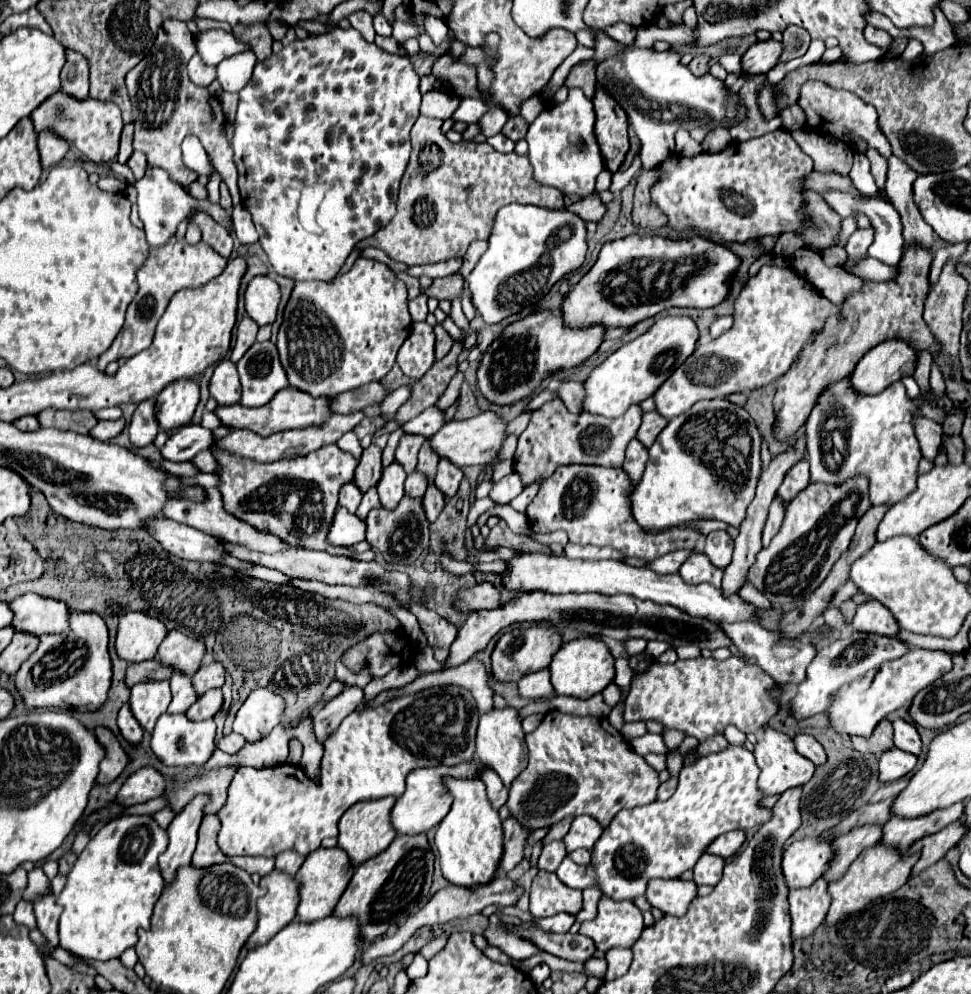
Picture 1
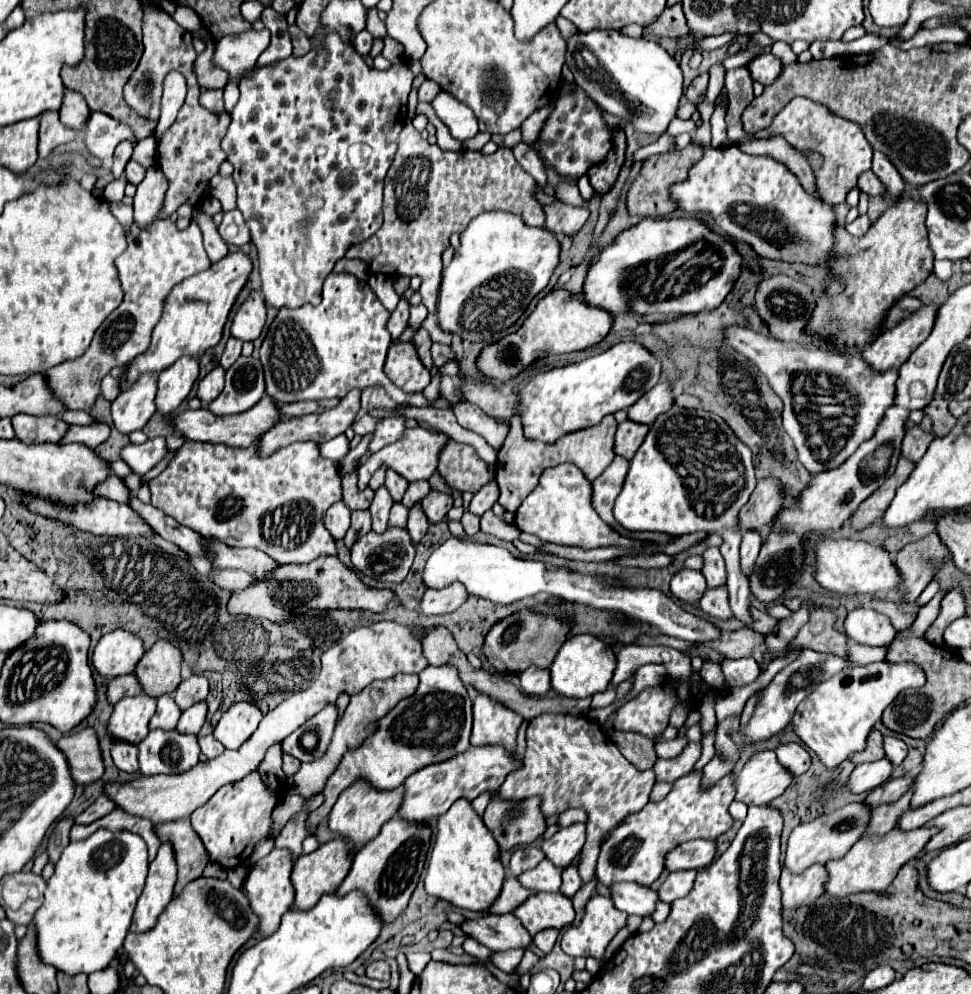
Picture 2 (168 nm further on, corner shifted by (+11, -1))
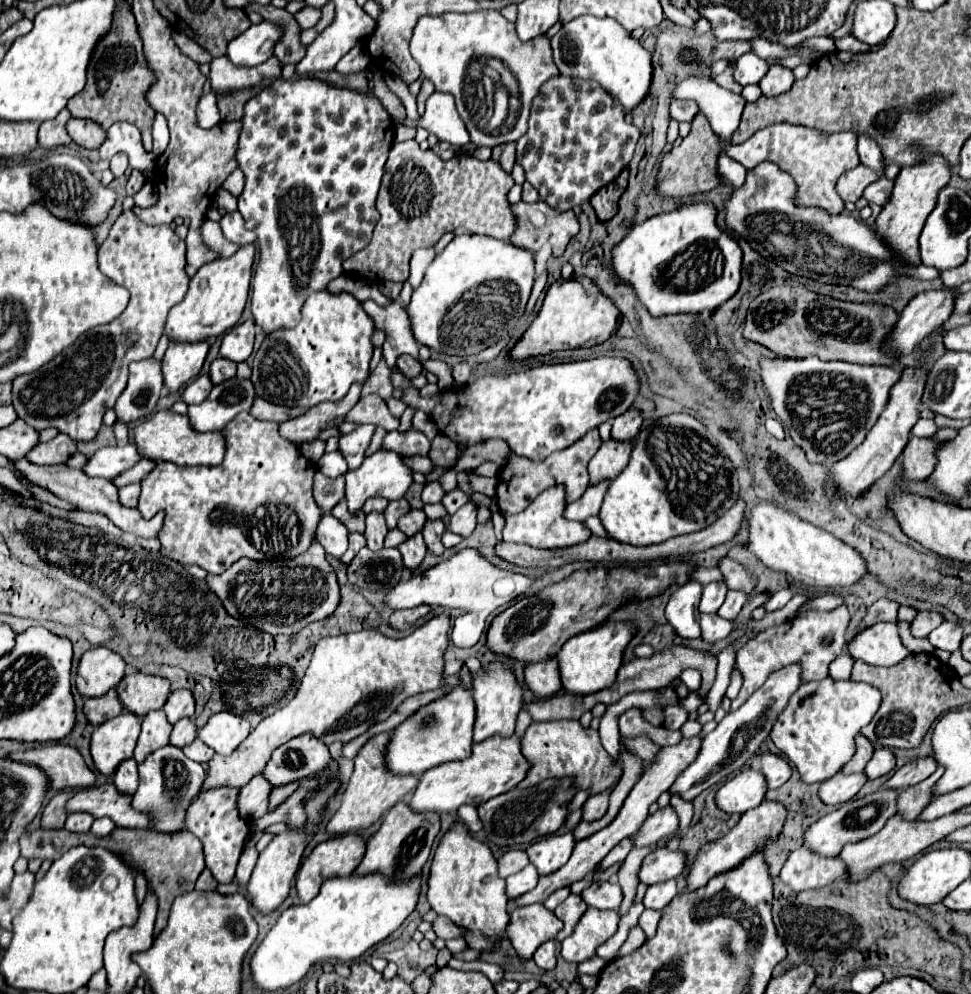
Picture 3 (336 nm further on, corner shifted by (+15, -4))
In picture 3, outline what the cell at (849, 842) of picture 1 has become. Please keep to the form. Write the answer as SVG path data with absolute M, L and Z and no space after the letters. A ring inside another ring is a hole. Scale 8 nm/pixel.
M938 768L932 776L928 776L924 782L912 786L912 788L906 788L898 794L898 800L896 800L896 806L898 806L898 816L902 816L904 820L916 820L918 814L922 812L922 808L930 802L930 788L936 784L936 780L942 776L944 768Z

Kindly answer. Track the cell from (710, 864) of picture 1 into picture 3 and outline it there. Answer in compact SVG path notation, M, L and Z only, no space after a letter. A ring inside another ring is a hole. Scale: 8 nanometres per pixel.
M666 880L666 882L658 882L658 884L652 884L648 886L646 890L646 896L644 896L644 906L646 908L652 908L652 910L662 910L674 896L678 894L678 886L676 886L676 880Z

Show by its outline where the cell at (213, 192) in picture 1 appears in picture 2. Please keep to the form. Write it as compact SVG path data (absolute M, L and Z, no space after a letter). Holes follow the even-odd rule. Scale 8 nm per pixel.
M172 219L156 221L156 225L148 225L148 229L140 229L136 223L132 223L126 233L126 241L126 251L116 259L124 289L122 305L100 325L92 345L84 351L84 355L44 371L44 377L54 389L54 397L60 399L66 409L90 411L100 395L100 383L104 375L118 365L128 365L140 353L146 353L152 329L160 321L166 297L174 285L200 271L206 271L210 265L202 245L202 233L194 221L184 231L180 231Z

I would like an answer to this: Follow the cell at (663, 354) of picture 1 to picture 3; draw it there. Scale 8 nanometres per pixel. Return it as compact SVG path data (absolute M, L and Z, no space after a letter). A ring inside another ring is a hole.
M620 356L540 366L508 376L484 376L462 390L446 390L432 400L422 398L408 378L396 380L396 368L390 368L390 382L402 390L402 402L426 412L438 430L456 444L502 438L510 450L530 460L544 460L554 450L568 448L580 440L594 426L624 414L640 390L636 368Z

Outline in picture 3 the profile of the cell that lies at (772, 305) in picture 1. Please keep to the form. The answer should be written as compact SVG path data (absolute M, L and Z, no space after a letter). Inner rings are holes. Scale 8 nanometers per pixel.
M636 408L626 410L624 414L614 418L612 438L616 438L616 440L630 440L630 438L634 438L640 432L642 422L644 422L644 418L642 418L640 410L636 410Z

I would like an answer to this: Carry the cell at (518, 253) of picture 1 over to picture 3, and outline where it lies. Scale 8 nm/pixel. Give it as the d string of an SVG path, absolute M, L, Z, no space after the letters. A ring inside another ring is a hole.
M482 234L456 236L442 254L438 254L426 270L422 284L414 290L408 304L408 314L412 322L412 332L416 342L426 344L434 352L450 356L474 356L484 348L506 338L516 326L518 318L526 310L526 302L534 284L534 254L526 248L514 246L508 240L498 240Z

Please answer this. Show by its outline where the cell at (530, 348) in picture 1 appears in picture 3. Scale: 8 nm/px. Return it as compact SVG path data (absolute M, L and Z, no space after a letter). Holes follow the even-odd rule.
M558 280L546 292L542 308L522 338L508 352L510 360L548 354L556 350L588 348L606 342L618 328L620 310L590 280Z

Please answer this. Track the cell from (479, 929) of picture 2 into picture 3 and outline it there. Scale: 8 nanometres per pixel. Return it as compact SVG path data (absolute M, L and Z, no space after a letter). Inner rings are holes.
M438 916L438 918L434 920L434 932L436 932L436 936L442 938L442 940L464 938L464 936L466 936L466 928L458 926L458 924L454 924L452 920L442 918L442 916Z

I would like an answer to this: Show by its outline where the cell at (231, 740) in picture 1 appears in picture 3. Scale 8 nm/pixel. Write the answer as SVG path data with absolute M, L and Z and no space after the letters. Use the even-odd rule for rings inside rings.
M196 738L192 744L184 746L182 750L184 750L184 754L186 754L188 758L192 758L194 762L200 762L200 764L206 764L206 762L214 756L214 750L212 750L210 746L206 746L200 738Z

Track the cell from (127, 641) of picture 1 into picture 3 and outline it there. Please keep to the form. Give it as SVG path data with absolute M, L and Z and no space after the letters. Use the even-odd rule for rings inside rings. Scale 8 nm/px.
M94 646L80 660L76 688L84 698L102 696L118 686L124 678L124 668L126 662L118 652L106 646Z

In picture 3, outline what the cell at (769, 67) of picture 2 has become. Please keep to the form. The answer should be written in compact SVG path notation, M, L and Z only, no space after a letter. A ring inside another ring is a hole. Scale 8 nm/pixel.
M772 64L758 86L762 88L764 96L780 96L786 92L788 86L792 86L792 82L794 82L792 70L784 68L780 64Z

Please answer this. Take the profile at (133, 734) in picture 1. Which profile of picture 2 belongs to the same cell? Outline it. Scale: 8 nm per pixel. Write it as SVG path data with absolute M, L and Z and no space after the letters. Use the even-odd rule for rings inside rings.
M122 741L112 743L112 759L120 771L136 773L138 771L138 747Z

